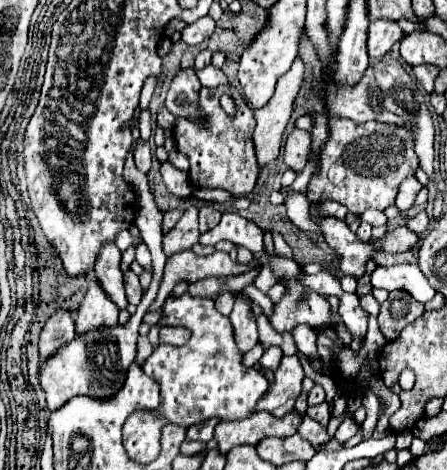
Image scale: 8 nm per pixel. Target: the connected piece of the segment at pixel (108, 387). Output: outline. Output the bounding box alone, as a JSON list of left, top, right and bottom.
[40,312,144,412]

